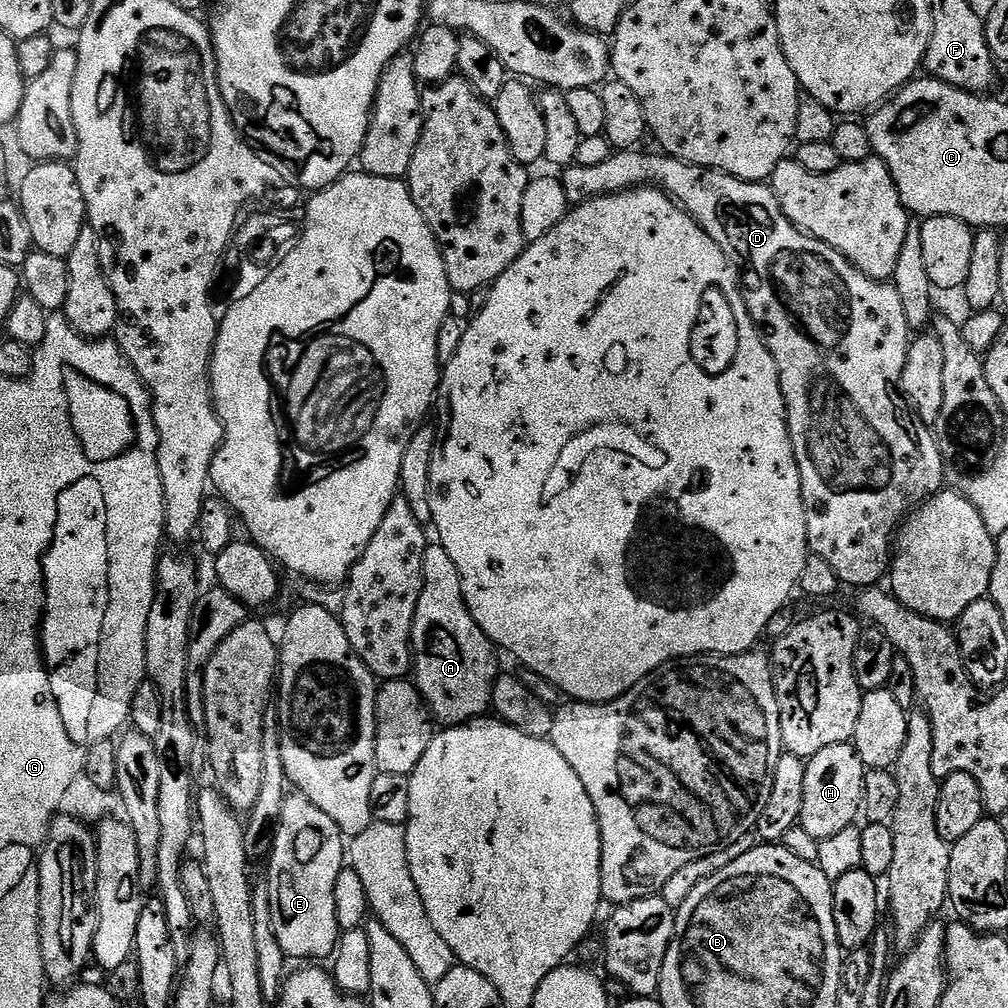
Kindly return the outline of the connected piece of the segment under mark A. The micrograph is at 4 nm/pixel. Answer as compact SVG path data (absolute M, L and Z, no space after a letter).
M439 542L429 543L424 555L424 585L414 614L412 655L416 689L441 725L468 724L492 708L498 649L474 622L464 601L458 566Z

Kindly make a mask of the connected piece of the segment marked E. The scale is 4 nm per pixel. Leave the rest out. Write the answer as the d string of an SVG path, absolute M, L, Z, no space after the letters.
M293 791L284 800L282 818L276 828L275 844L266 866L273 930L287 959L329 959L335 953L341 930L335 911L334 887L345 864L346 840L334 818L330 818L330 814L322 814L322 810L318 810L318 806L310 802L310 798Z

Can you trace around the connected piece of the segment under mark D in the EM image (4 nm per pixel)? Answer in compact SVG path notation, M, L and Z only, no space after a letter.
M616 150L613 151L610 158L606 158L606 162L602 162L598 166L582 166L575 163L563 169L562 179L569 205L585 204L586 201L599 196L628 192L632 188L645 186L659 188L660 191L668 193L680 207L686 209L696 219L696 224L702 226L702 230L706 230L706 234L710 234L710 238L714 238L714 242L718 242L721 250L729 258L734 258L735 263L743 269L742 287L748 313L751 314L752 321L762 333L764 342L778 366L780 389L784 395L784 406L788 418L788 433L792 439L792 449L796 455L802 482L802 502L806 510L806 530L808 531L808 547L811 555L822 558L822 562L828 563L830 570L834 570L834 574L840 579L841 585L849 584L850 587L856 588L855 590L867 590L879 585L880 579L883 576L885 579L886 573L889 571L890 557L894 552L894 533L901 527L902 521L913 509L945 487L944 467L946 467L946 461L943 454L940 453L940 446L936 443L933 429L916 417L900 387L900 379L908 357L910 329L906 313L902 310L902 301L898 299L898 290L890 282L875 280L862 274L862 270L854 267L841 252L826 246L826 242L822 242L818 238L808 236L798 226L790 223L778 198L772 193L771 187L767 183L739 180L733 176L725 176L722 172L713 172L711 168L699 168L693 164L687 164L685 160L674 160L667 154L655 156L652 152L640 151Z

